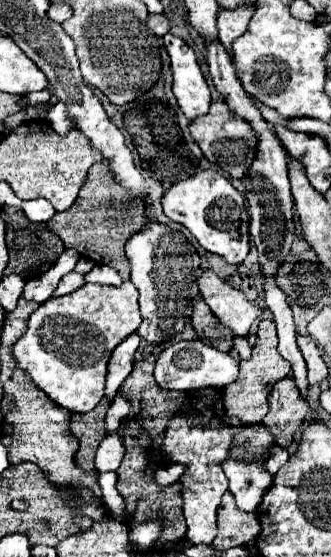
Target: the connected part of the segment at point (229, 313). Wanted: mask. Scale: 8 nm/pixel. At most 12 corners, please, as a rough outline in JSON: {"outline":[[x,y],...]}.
{"outline":[[201,272],[199,292],[217,320],[247,336],[263,314],[215,272]]}

